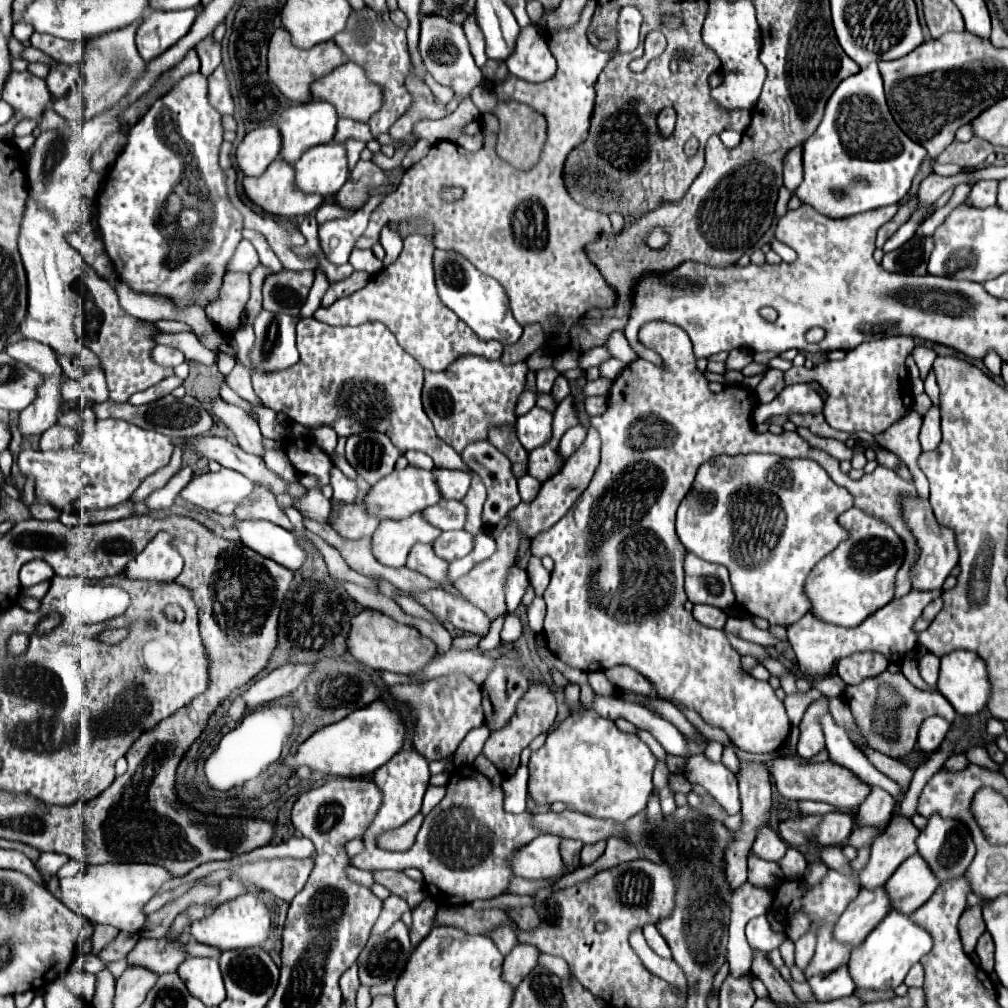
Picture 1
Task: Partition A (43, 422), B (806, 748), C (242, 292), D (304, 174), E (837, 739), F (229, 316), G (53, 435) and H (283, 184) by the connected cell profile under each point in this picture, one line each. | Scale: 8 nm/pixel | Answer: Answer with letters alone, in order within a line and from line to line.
A
B
C F
D
E
G
H

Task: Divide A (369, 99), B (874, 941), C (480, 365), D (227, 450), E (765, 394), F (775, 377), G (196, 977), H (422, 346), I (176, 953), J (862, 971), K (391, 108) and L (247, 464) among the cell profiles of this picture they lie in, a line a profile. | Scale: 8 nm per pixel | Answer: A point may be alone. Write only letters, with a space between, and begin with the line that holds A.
A
B J
C
D L
E F
G
H
I
K

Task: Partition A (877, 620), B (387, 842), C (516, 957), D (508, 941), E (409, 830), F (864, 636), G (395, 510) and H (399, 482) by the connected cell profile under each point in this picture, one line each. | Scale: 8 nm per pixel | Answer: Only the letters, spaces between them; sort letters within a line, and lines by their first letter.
A F
B E
C
D
G H

